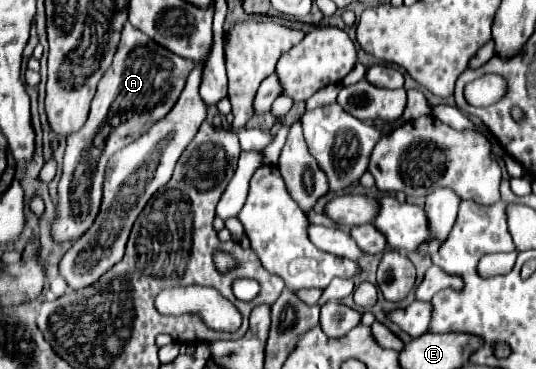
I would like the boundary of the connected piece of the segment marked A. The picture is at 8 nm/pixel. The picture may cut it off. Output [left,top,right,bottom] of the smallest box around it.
[53,22,193,240]

